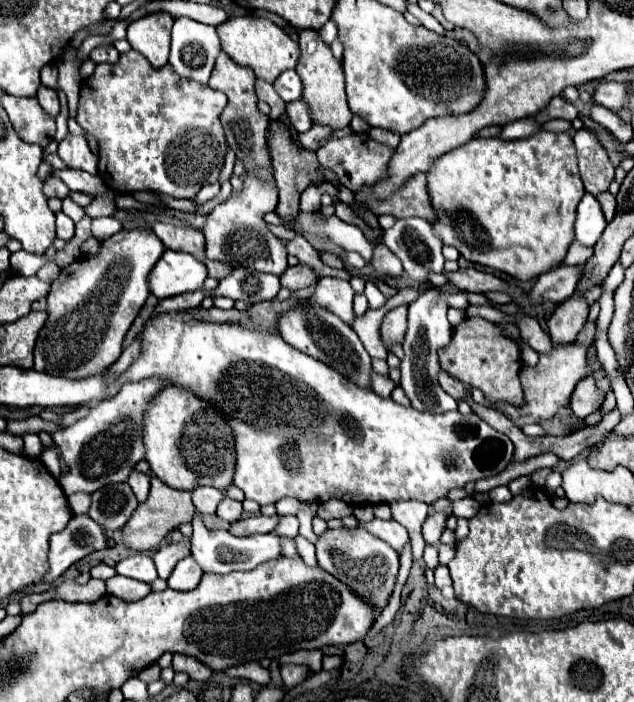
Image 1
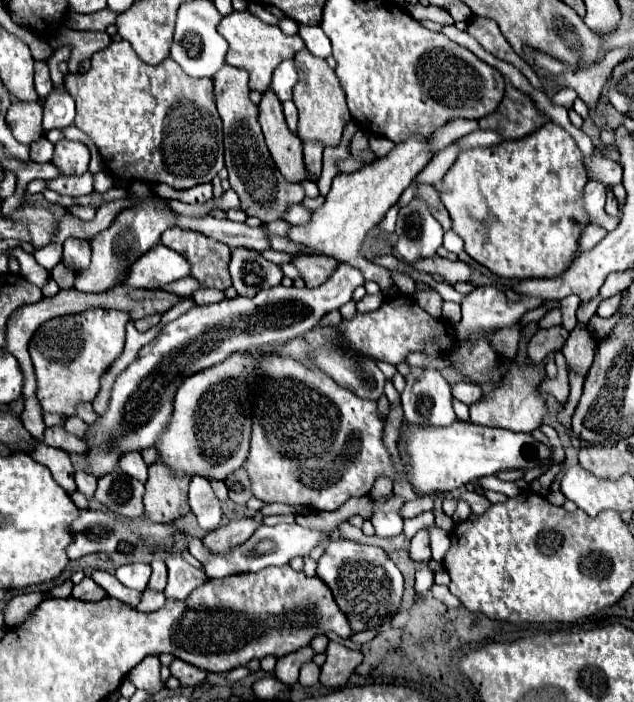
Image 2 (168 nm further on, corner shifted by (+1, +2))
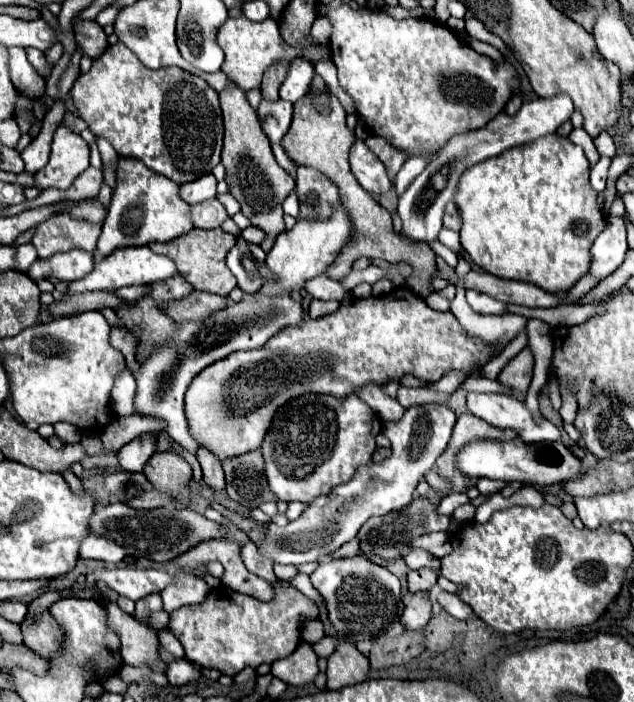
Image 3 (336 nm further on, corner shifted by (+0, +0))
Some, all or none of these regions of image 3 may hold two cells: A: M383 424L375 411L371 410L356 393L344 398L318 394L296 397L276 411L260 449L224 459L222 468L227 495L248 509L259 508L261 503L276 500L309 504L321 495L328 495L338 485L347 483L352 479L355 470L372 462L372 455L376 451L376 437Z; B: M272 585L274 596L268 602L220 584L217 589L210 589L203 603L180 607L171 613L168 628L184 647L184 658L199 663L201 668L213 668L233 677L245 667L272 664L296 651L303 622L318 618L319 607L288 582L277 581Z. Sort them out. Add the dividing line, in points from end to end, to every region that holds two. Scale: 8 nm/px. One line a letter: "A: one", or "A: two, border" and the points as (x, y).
A: two, border (260, 449), (267, 485), (276, 499)
B: one

